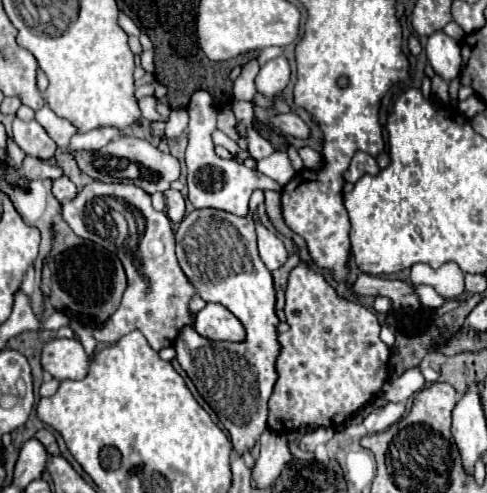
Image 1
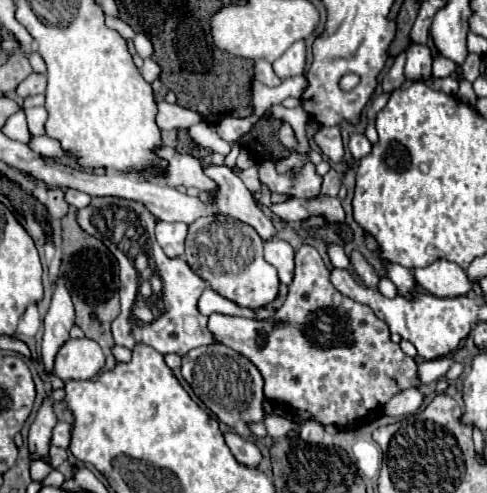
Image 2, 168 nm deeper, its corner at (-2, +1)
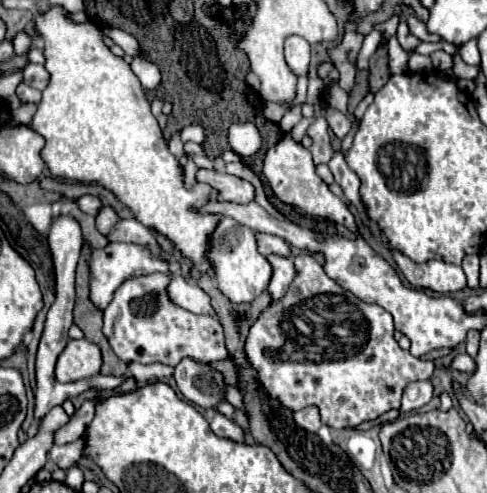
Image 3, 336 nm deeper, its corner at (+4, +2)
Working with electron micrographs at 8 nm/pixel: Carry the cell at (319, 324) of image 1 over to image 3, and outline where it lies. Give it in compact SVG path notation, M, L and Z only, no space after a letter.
M299 253L295 259L295 279L281 301L273 301L249 329L245 353L255 367L261 385L273 393L287 409L299 411L307 405L317 405L325 425L333 429L357 427L363 421L377 419L379 415L399 409L403 389L413 381L423 381L433 375L433 361L417 359L403 351L393 339L393 317L379 305L365 303L353 293L341 289L323 267L309 253Z

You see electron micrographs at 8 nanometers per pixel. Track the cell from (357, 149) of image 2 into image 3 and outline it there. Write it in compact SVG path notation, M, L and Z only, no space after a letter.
M331 109L325 119L327 119L331 131L333 131L339 139L343 139L343 137L349 133L349 129L351 129L351 119L349 119L345 113L337 111L337 109Z

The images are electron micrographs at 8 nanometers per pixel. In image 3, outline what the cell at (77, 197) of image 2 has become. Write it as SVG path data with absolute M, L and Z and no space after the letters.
M83 195L83 197L79 197L79 199L77 199L77 205L79 205L81 211L85 211L85 213L89 213L89 215L97 215L99 209L103 207L101 201L99 201L97 197L93 197L93 195Z

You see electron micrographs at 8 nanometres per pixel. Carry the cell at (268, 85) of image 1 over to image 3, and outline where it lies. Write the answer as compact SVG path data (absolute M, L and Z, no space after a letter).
M291 35L285 39L285 61L297 75L305 75L309 69L311 47L303 37Z

